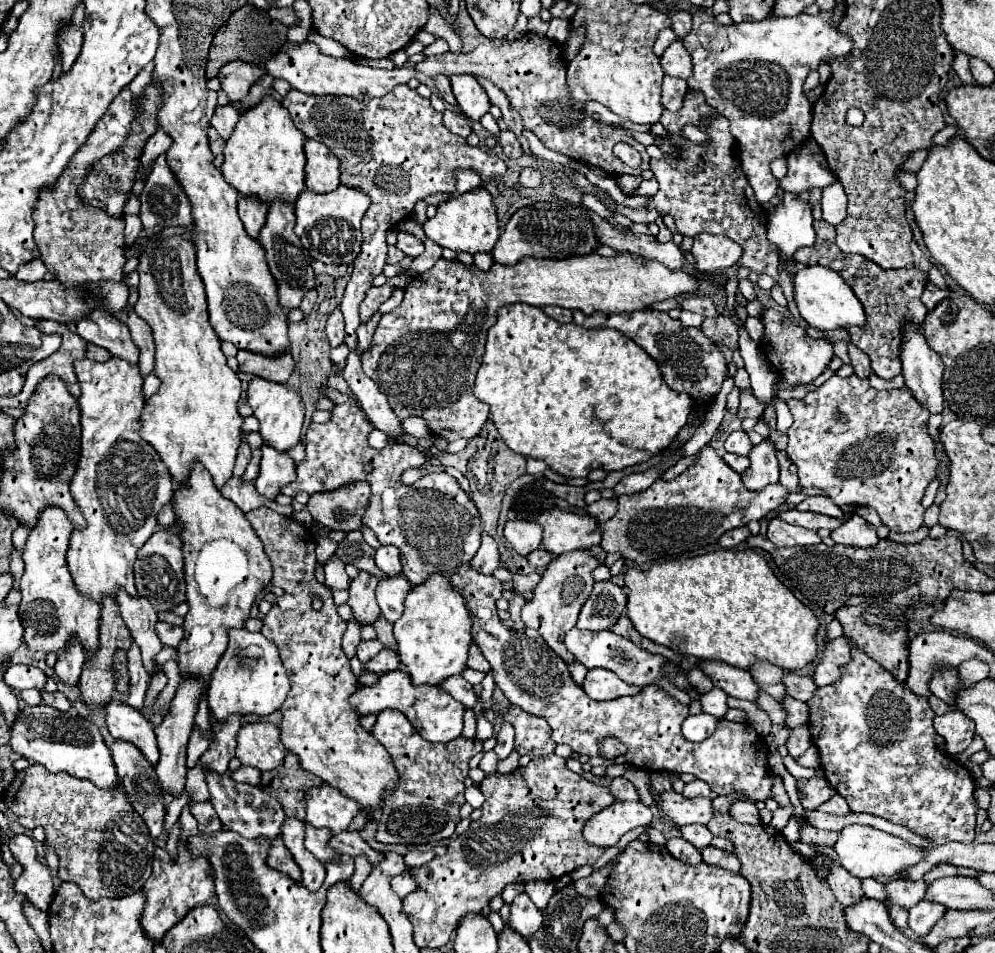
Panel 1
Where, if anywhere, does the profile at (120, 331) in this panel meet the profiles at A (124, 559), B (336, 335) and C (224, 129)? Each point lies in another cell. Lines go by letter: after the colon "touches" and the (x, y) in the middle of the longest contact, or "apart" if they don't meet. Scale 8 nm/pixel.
A: touches (125, 360)
B: apart
C: apart

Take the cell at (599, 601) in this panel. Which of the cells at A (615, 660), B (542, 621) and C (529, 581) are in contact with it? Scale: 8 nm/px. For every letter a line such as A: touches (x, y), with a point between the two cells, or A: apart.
A: touches (592, 630)
B: touches (583, 604)
C: apart

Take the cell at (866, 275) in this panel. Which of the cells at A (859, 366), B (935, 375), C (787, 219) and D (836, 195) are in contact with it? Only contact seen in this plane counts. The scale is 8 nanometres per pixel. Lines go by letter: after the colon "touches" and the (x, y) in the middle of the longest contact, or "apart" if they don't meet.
A: touches (863, 353)
B: touches (900, 348)
C: touches (807, 246)
D: touches (828, 223)

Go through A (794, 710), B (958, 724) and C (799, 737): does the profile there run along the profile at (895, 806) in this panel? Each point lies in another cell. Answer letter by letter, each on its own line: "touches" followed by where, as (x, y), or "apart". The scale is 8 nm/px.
A: touches (807, 713)
B: touches (933, 725)
C: touches (810, 734)

